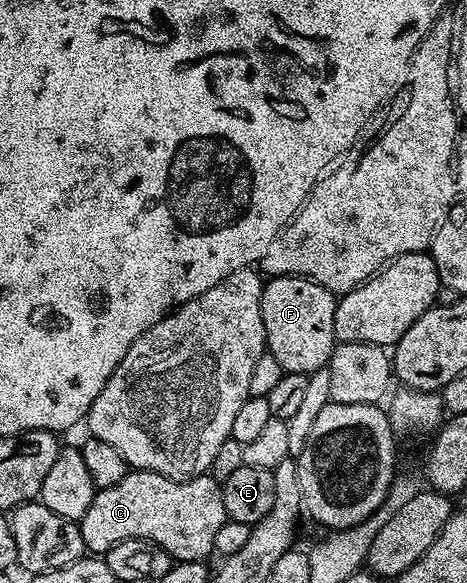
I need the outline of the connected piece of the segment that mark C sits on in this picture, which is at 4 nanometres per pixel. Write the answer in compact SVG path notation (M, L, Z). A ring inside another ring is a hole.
M129 471L118 486L101 488L90 502L86 514L78 521L84 547L89 553L103 554L123 540L146 540L159 551L167 552L173 561L203 561L213 555L214 538L228 519L222 502L222 487L211 475L196 476L192 480L171 480L157 472Z

